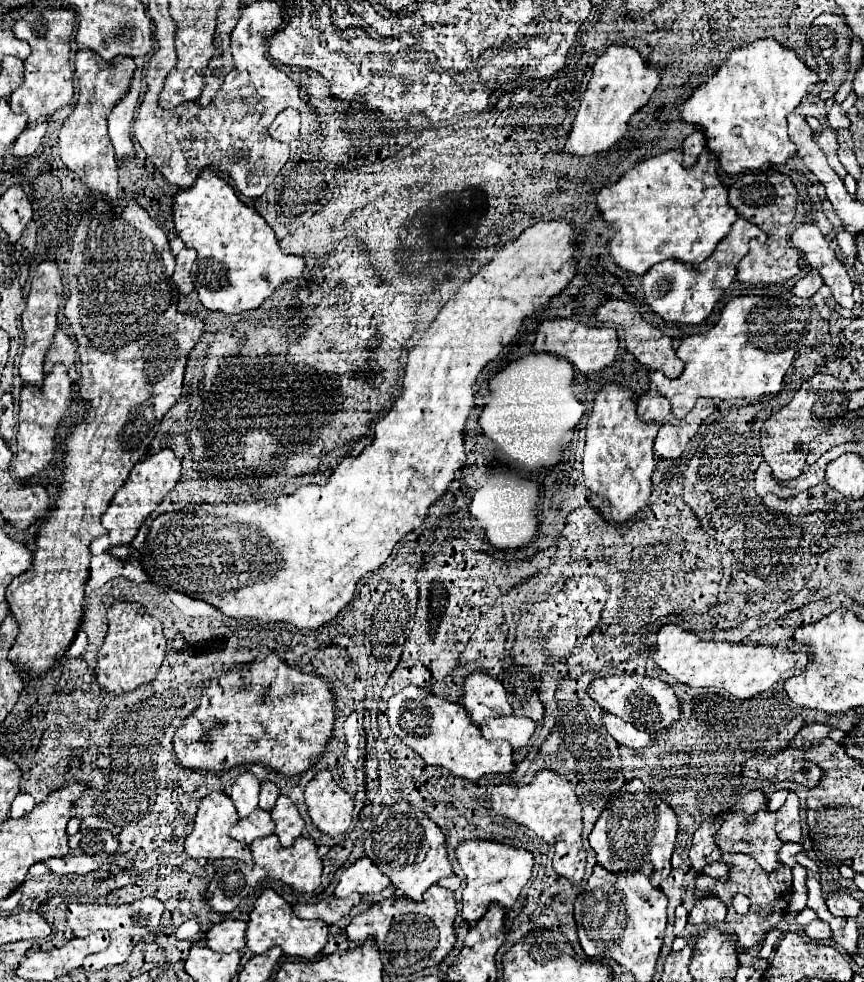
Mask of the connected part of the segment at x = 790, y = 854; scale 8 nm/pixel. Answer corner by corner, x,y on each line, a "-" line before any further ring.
792,842
784,844
782,852
780,852
780,862
792,868
796,864
796,854
798,852
802,852
802,844
792,844

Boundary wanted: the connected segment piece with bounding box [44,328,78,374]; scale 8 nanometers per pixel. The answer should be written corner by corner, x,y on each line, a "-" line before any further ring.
58,328
54,342
52,342
52,346
46,354
46,360
44,360
44,372
48,374
54,368
54,364
75,365
77,348
77,345
70,340
69,335
62,328

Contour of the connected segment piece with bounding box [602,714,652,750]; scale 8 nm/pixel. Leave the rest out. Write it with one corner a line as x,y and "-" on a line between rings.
604,714
602,722
604,722
606,730
614,736
614,740
618,740
622,746
638,750
638,748
644,748
644,746
648,746
652,742
652,734
650,732
638,730
636,726
632,726
630,722
620,720
614,714

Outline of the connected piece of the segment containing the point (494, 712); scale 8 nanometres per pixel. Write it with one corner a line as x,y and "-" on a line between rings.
474,672
464,684
464,708
474,724
482,724
488,718
510,716
512,706
506,700
504,686
484,672

